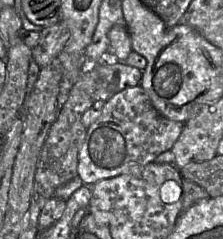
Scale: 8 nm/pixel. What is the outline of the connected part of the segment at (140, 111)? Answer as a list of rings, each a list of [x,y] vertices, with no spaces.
[[[140,85],[126,88],[104,103],[101,115],[87,128],[79,151],[78,175],[85,185],[93,185],[154,162],[161,153],[171,150],[182,129],[183,123],[170,120],[155,109]]]

